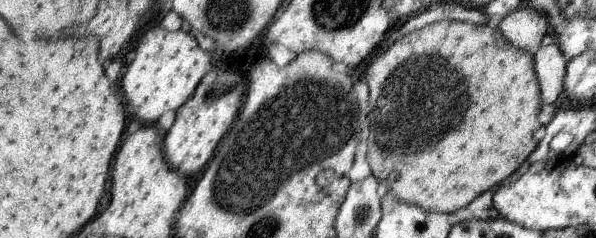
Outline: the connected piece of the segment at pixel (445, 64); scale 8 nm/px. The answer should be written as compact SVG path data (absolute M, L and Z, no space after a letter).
M447 20L429 24L416 32L403 36L401 40L397 40L391 47L386 48L385 52L381 51L381 54L367 68L365 80L371 88L368 115L370 144L367 148L367 159L369 166L371 166L371 172L377 181L382 181L400 201L415 204L415 206L423 208L425 212L446 214L468 206L475 198L485 194L487 190L508 182L508 178L512 177L524 165L524 162L532 156L533 150L537 150L537 146L540 145L540 141L534 138L534 134L541 127L538 117L544 100L539 91L540 85L535 73L534 55L527 50L515 48L509 40L505 40L494 24L471 24L471 22L461 22L461 20Z

